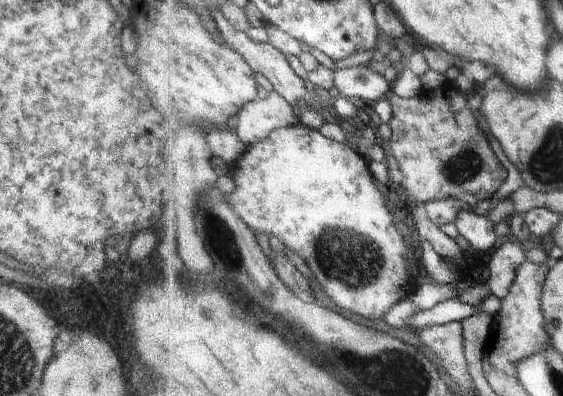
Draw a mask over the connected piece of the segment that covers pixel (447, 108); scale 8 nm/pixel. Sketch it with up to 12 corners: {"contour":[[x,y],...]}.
{"contour":[[455,85],[394,104],[396,177],[474,208],[507,182]]}

